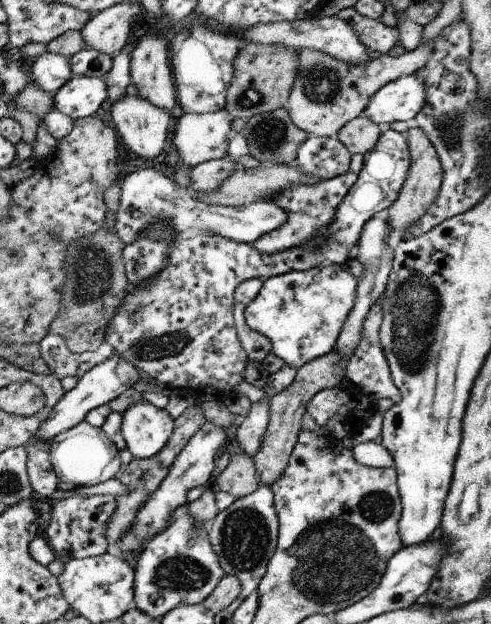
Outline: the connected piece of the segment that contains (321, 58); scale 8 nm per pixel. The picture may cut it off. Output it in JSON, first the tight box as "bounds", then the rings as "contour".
{"bounds":[286,40,434,137],"contour":[[[429,40],[398,58],[392,58],[385,53],[378,58],[368,60],[366,64],[356,66],[356,64],[338,62],[336,58],[324,52],[302,48],[298,56],[296,82],[286,105],[288,114],[292,122],[308,135],[336,137],[350,120],[357,118],[366,109],[378,90],[404,75],[415,74],[416,70],[424,68],[432,52],[434,52],[434,40]]]}

